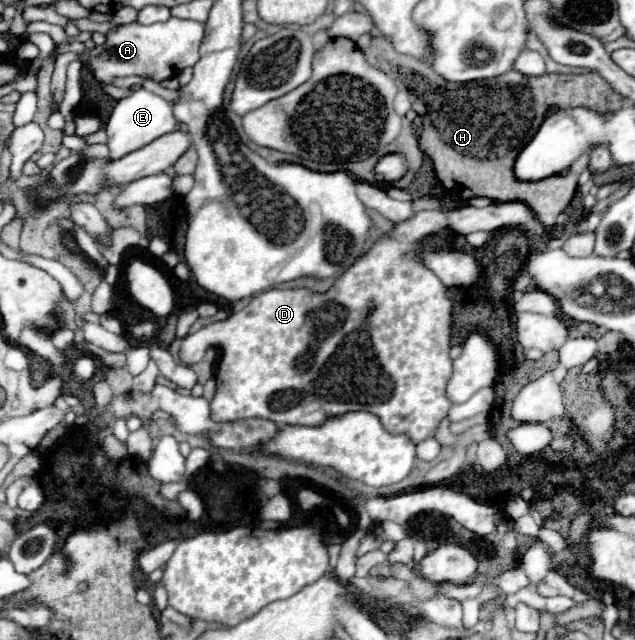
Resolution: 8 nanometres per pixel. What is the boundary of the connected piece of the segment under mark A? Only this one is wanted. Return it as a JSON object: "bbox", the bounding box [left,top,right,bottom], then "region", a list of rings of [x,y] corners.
{"bbox":[51,17,205,111],"region":[[[171,17],[165,23],[153,23],[153,25],[141,25],[133,21],[133,23],[111,29],[105,35],[105,43],[99,47],[87,49],[85,55],[75,53],[75,51],[61,53],[55,61],[55,71],[51,78],[51,109],[58,111],[63,101],[66,85],[64,84],[65,71],[71,61],[87,63],[95,79],[107,85],[111,85],[113,79],[117,77],[131,77],[131,75],[153,79],[153,81],[163,81],[163,79],[175,77],[181,69],[193,67],[199,61],[199,45],[201,45],[203,33],[205,33],[205,25],[197,21],[189,21],[189,19]]]}

